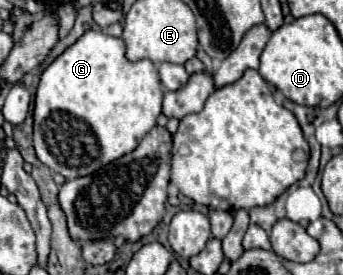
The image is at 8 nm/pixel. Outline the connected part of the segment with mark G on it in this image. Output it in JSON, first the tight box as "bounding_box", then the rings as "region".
{"bounding_box":[34,31,162,179],"region":[[[86,31],[46,67],[38,83],[34,101],[34,149],[38,159],[66,179],[92,175],[118,157],[132,153],[142,137],[150,133],[162,111],[162,93],[158,69],[150,59],[128,61],[126,45],[120,37],[104,35],[102,31]]]}

